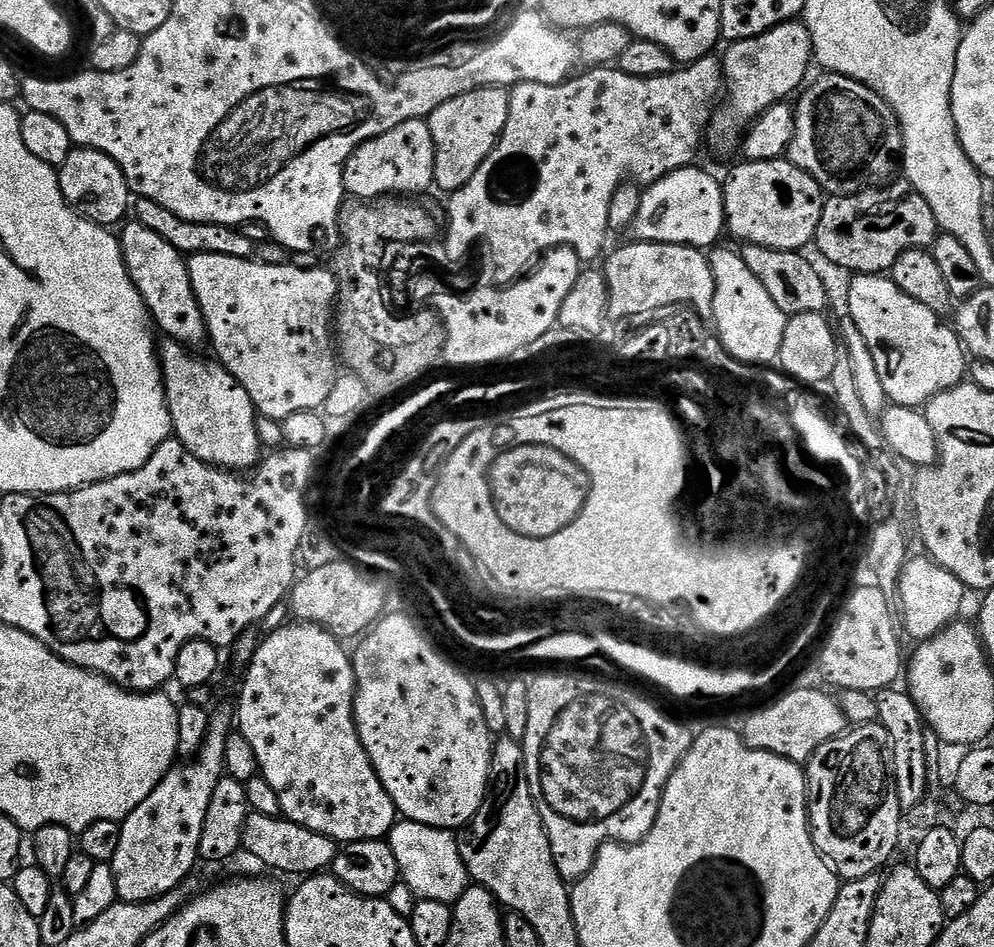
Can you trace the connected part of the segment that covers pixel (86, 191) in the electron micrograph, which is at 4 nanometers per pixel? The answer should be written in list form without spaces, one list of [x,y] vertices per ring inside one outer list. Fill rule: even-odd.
[[[76,146],[73,147],[70,158],[66,158],[66,162],[62,162],[58,175],[65,204],[76,209],[87,220],[92,220],[95,224],[116,226],[125,219],[123,216],[127,212],[129,215],[130,189],[124,177],[124,171],[118,166],[118,162],[114,162],[114,158],[93,148]]]

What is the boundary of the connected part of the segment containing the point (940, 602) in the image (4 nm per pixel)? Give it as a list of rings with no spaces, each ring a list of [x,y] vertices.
[[[913,555],[907,559],[904,569],[901,570],[898,591],[900,608],[898,604],[898,610],[899,613],[901,610],[904,614],[903,629],[905,626],[909,634],[913,636],[913,641],[923,642],[931,636],[937,636],[959,617],[956,615],[964,608],[966,589],[958,577],[950,574],[950,570],[946,570],[927,555],[919,555]]]

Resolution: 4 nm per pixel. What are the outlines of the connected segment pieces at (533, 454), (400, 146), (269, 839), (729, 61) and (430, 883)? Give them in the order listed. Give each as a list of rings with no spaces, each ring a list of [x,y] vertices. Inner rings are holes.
[[[540,438],[497,446],[494,457],[485,469],[484,482],[488,487],[493,512],[509,527],[512,536],[520,536],[520,540],[552,540],[552,536],[568,532],[568,528],[572,528],[572,524],[576,524],[576,520],[588,512],[588,500],[592,500],[595,487],[592,474],[576,456],[557,448],[555,444],[541,443]],[[530,526],[540,528],[536,532],[552,534],[524,534],[530,530]]]
[[[427,119],[407,120],[354,150],[344,167],[344,191],[349,197],[357,196],[360,202],[375,201],[375,196],[388,198],[393,194],[424,192],[433,187],[436,179],[435,157],[434,138]]]
[[[249,811],[246,826],[242,830],[242,848],[258,863],[265,864],[268,868],[277,868],[288,876],[296,876],[295,878],[327,873],[338,851],[336,841],[326,838],[326,834],[306,830],[306,826],[298,826],[284,819],[283,815],[267,816],[254,811]]]
[[[799,19],[788,20],[766,30],[766,34],[737,40],[727,47],[728,53],[722,56],[726,95],[713,113],[706,134],[710,144],[712,140],[713,146],[720,152],[730,151],[735,144],[737,147],[756,117],[767,108],[787,101],[791,92],[799,93],[809,79],[808,67],[814,64],[810,30]]]
[[[401,819],[386,839],[394,850],[394,858],[398,858],[402,883],[410,886],[410,890],[414,890],[419,899],[455,905],[458,897],[470,887],[470,877],[462,862],[459,839],[451,831]]]

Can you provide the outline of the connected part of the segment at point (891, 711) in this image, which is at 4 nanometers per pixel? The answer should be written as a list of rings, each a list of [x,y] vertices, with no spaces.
[[[903,687],[884,688],[881,692],[875,693],[875,697],[878,702],[878,723],[890,738],[892,777],[896,779],[901,809],[916,808],[923,800],[925,802],[929,795],[924,716],[914,702],[912,693]]]

